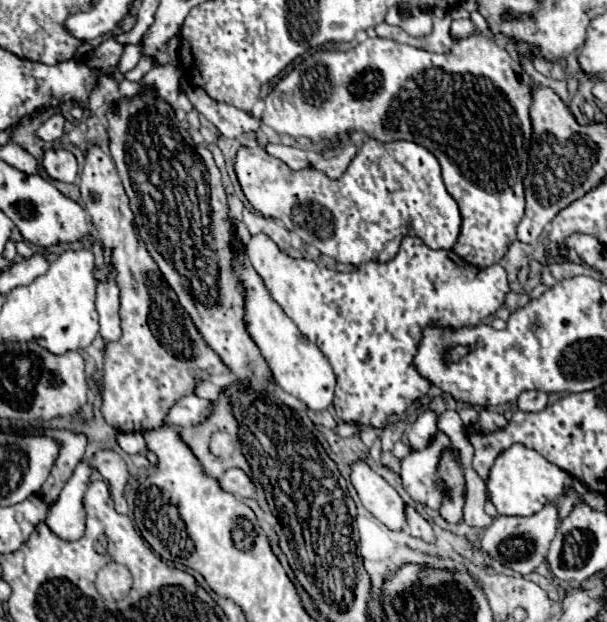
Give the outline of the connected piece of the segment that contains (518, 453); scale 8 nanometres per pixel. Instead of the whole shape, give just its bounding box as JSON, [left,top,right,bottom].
[487,444,573,516]

